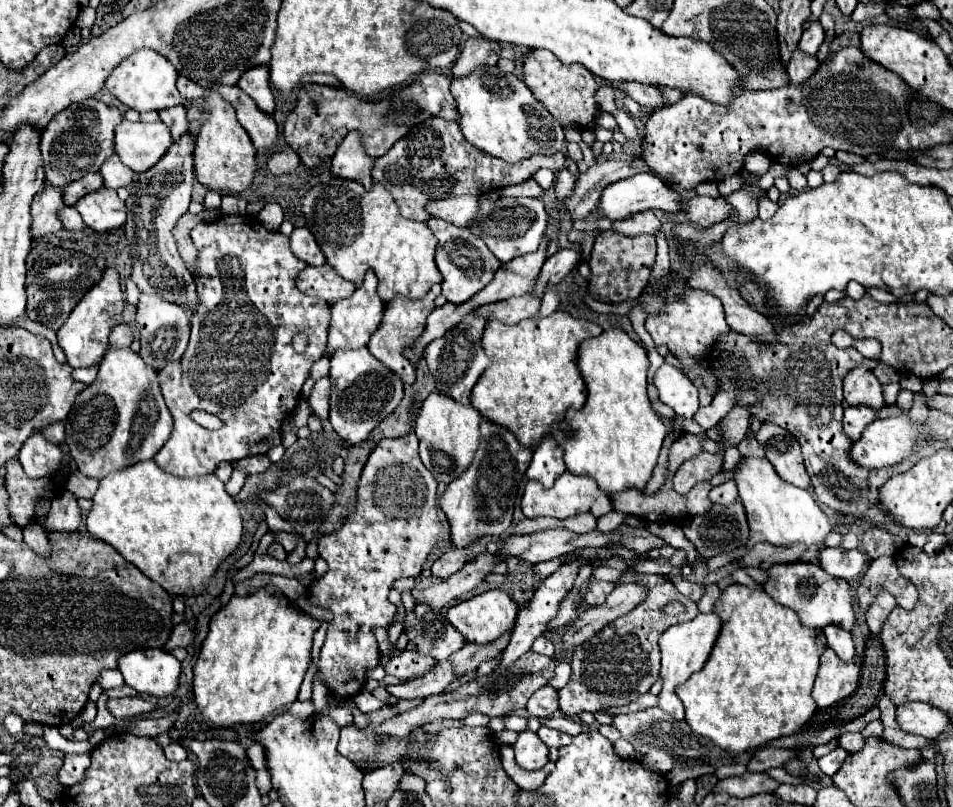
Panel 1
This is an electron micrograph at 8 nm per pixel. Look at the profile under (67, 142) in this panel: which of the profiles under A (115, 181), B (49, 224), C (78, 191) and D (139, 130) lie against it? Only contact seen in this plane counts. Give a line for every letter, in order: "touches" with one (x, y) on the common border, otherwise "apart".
A: touches (106, 159)
B: touches (53, 184)
C: touches (80, 177)
D: touches (114, 135)

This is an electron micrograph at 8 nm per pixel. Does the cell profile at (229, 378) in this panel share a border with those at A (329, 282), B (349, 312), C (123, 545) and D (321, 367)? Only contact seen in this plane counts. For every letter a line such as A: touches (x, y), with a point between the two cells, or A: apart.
A: touches (307, 294)
B: touches (328, 328)
C: touches (179, 476)
D: touches (314, 363)

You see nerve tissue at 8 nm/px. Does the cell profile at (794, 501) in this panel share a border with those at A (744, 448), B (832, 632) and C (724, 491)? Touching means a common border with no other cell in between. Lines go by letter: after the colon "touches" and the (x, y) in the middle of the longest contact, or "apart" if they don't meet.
A: touches (753, 457)
B: apart
C: touches (736, 488)

